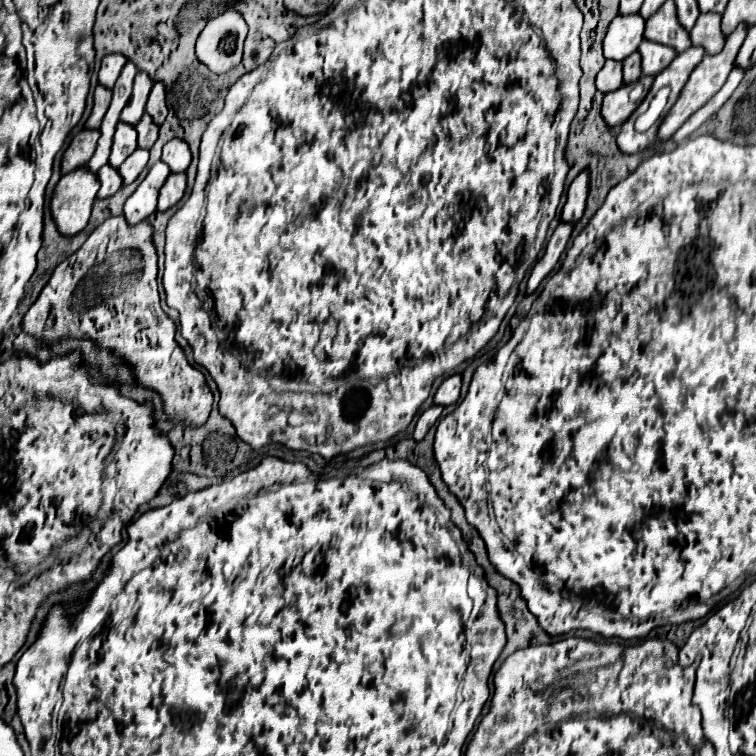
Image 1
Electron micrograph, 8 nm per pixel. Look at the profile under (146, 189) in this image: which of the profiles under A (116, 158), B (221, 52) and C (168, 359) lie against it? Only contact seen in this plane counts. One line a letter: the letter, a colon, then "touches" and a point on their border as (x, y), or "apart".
A: apart
B: apart
C: touches (129, 224)

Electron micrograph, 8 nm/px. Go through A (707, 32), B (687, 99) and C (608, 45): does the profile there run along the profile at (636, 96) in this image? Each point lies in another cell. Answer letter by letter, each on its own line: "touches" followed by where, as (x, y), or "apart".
A: apart
B: apart
C: apart

